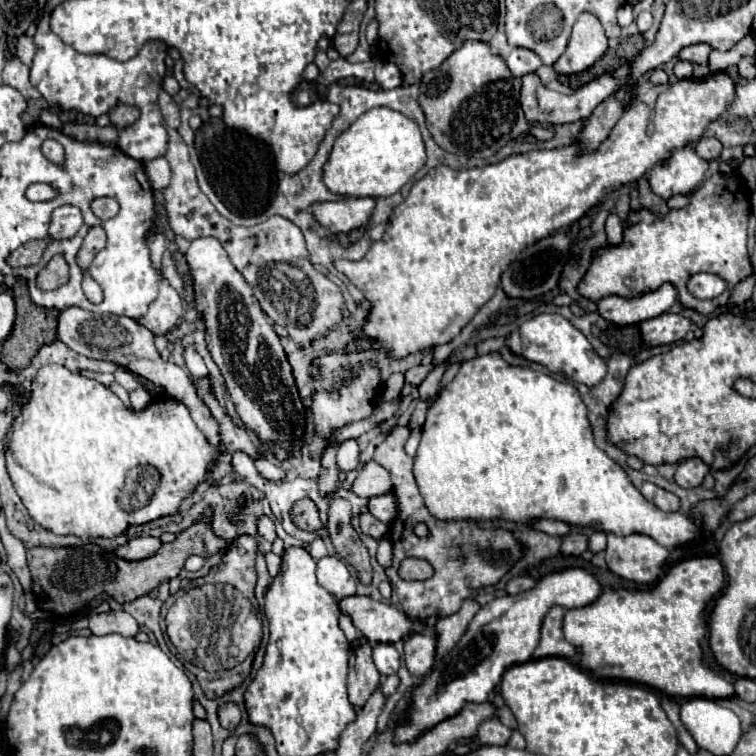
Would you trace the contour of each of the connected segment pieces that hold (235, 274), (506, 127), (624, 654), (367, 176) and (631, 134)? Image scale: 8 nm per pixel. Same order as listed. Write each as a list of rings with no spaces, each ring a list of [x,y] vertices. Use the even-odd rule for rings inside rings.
[[[216,238],[192,240],[186,260],[194,276],[196,310],[206,324],[206,342],[218,364],[226,388],[236,404],[236,410],[246,428],[258,432],[258,436],[272,448],[278,460],[288,456],[288,450],[302,446],[306,432],[306,410],[294,384],[292,368],[280,346],[278,334],[264,316],[252,288],[242,274],[230,262],[226,250]]]
[[[468,40],[450,54],[440,68],[424,74],[420,82],[418,104],[426,112],[426,126],[434,142],[450,154],[468,154],[476,158],[494,156],[502,144],[512,142],[530,130],[518,102],[520,86],[504,60],[494,56],[484,42]]]
[[[694,556],[672,564],[662,576],[660,584],[650,592],[606,588],[592,604],[572,608],[564,616],[564,636],[574,646],[582,648],[582,666],[596,674],[598,680],[609,678],[630,684],[642,684],[668,696],[702,696],[702,698],[730,698],[734,686],[717,672],[704,666],[704,652],[700,640],[706,636],[704,612],[708,602],[726,586],[726,572],[716,556]]]
[[[372,108],[336,138],[322,170],[322,182],[340,196],[386,198],[396,194],[424,162],[424,142],[416,122],[390,108]]]
[[[726,72],[712,74],[704,80],[678,80],[658,96],[654,107],[656,126],[651,135],[646,133],[648,106],[640,102],[622,114],[610,136],[594,154],[576,156],[576,144],[570,144],[562,150],[514,154],[498,164],[488,164],[482,168],[454,170],[448,166],[436,166],[422,180],[418,180],[412,186],[408,198],[394,208],[384,236],[372,244],[360,262],[334,262],[338,270],[344,272],[350,282],[358,286],[358,290],[370,300],[370,312],[360,326],[362,336],[356,338],[352,346],[348,344],[344,352],[350,354],[354,350],[376,348],[382,350],[388,358],[400,360],[408,354],[450,342],[472,320],[478,308],[494,296],[502,272],[526,246],[566,230],[570,224],[580,220],[590,206],[602,200],[604,190],[614,190],[636,182],[656,162],[666,160],[674,148],[696,142],[704,128],[724,112],[732,98],[734,82]]]

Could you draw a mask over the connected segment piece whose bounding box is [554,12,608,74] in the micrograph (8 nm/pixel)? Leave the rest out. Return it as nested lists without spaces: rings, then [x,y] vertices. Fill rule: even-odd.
[[[584,12],[578,16],[568,48],[554,64],[554,70],[560,74],[578,74],[600,60],[606,48],[608,38],[604,34],[602,22],[594,14]]]

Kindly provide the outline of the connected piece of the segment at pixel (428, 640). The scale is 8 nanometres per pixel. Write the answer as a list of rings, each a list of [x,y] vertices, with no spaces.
[[[410,634],[404,640],[404,662],[412,676],[426,676],[436,660],[436,636],[432,634]]]

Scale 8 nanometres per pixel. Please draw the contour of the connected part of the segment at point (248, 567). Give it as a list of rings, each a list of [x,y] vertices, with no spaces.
[[[238,536],[232,540],[230,550],[222,556],[222,562],[210,570],[204,582],[226,582],[238,588],[246,598],[254,600],[256,586],[256,560],[258,544],[252,536]]]

